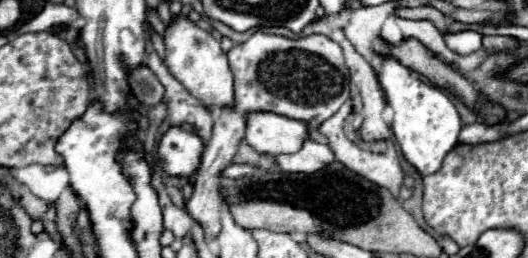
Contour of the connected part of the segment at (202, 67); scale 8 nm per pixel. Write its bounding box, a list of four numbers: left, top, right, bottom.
[165,18,233,106]

